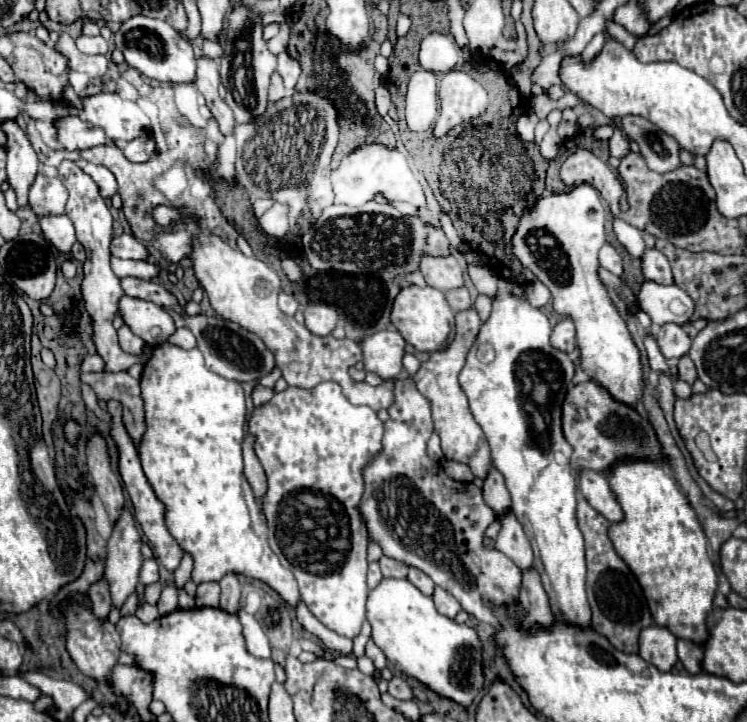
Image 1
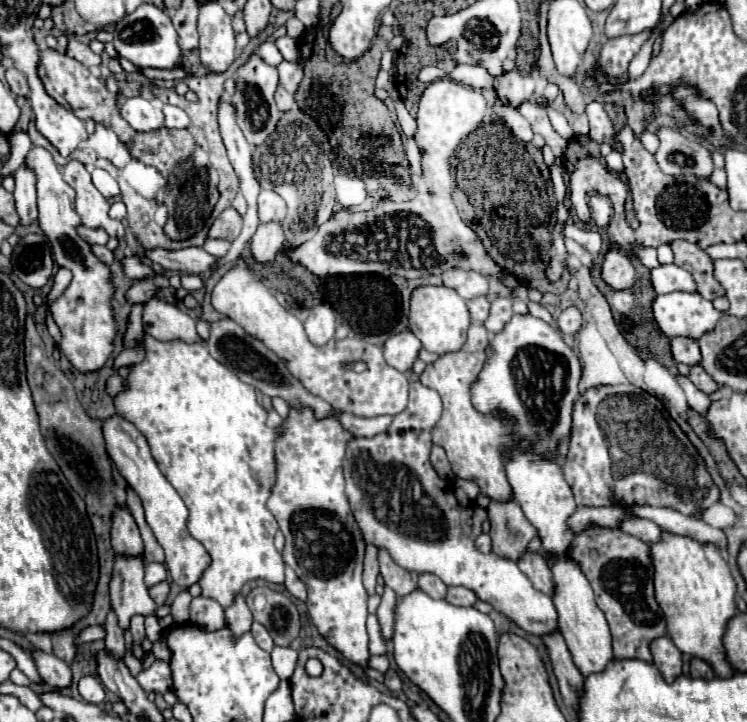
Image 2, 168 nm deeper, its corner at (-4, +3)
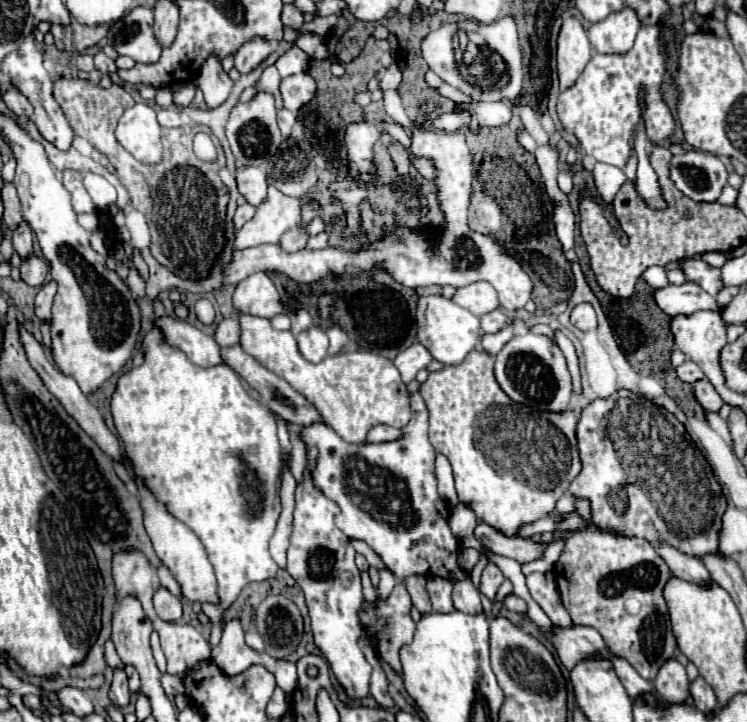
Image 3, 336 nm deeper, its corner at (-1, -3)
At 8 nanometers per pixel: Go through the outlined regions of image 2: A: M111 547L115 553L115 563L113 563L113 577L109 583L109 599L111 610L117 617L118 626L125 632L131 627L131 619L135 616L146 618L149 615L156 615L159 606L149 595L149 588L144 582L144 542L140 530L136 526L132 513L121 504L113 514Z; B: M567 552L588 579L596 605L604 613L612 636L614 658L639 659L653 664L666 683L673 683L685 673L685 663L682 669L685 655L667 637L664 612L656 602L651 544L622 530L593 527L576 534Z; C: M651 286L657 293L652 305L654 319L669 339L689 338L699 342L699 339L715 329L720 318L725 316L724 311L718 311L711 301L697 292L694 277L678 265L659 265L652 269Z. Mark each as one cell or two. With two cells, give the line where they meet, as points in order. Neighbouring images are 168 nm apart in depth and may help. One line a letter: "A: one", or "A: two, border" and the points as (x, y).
A: two, border (115, 556), (139, 556), (142, 558)
B: two, border (666, 636), (656, 638), (649, 645), (653, 663)
C: two, border (697, 292), (688, 293), (681, 290), (673, 290), (657, 295)

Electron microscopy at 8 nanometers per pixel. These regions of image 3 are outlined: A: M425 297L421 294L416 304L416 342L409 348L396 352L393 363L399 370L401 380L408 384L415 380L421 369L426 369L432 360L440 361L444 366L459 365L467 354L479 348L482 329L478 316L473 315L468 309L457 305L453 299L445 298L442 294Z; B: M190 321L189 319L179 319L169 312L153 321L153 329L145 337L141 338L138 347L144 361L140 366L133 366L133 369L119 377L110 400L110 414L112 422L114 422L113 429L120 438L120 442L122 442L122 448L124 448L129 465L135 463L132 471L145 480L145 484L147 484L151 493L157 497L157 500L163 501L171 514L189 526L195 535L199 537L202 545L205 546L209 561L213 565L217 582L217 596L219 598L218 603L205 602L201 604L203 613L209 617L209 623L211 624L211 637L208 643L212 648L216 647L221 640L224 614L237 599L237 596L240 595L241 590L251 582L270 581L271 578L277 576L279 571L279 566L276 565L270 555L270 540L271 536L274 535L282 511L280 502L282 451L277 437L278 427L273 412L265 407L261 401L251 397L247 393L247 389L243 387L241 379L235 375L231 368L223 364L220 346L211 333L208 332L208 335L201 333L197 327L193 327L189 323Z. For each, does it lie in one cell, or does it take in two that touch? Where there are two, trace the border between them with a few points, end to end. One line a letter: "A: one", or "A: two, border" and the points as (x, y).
A: two, border (416, 342), (418, 341), (434, 359)
B: two, border (153, 328), (155, 327), (170, 345), (179, 349), (194, 364), (204, 367), (222, 364)

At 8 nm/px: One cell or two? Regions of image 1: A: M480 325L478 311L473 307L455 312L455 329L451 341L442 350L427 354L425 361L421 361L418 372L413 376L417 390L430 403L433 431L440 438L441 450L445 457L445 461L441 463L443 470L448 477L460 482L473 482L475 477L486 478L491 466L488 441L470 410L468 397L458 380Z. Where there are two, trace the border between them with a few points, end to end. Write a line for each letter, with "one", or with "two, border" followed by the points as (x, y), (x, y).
A: two, border (445, 459), (454, 459), (465, 463), (474, 477)

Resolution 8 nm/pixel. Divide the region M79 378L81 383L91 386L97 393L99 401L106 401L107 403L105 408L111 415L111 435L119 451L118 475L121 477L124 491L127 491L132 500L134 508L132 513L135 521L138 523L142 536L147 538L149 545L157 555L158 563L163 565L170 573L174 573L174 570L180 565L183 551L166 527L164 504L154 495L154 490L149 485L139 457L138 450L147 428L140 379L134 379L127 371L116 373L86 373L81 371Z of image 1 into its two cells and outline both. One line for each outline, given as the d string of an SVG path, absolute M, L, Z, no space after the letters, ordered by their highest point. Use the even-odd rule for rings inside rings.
M127 371L116 373L80 373L81 383L91 386L99 401L118 400L123 407L122 425L128 431L133 446L140 449L141 440L146 432L144 400L140 379L134 379Z
M110 400L107 402L105 407L111 415L111 435L113 440L117 445L117 450L119 451L119 477L123 483L124 491L127 491L129 497L132 500L134 511L132 512L135 521L138 523L138 528L142 532L142 536L146 537L151 545L153 551L157 555L156 559L158 563L163 565L170 573L174 573L174 570L180 565L180 560L183 556L183 551L181 550L176 539L170 534L168 527L164 520L165 508L164 504L156 498L154 495L154 490L149 485L148 478L144 474L139 451L135 446L133 446L132 439L128 435L128 431L124 429L122 425L122 412L123 407L121 402L118 400Z

